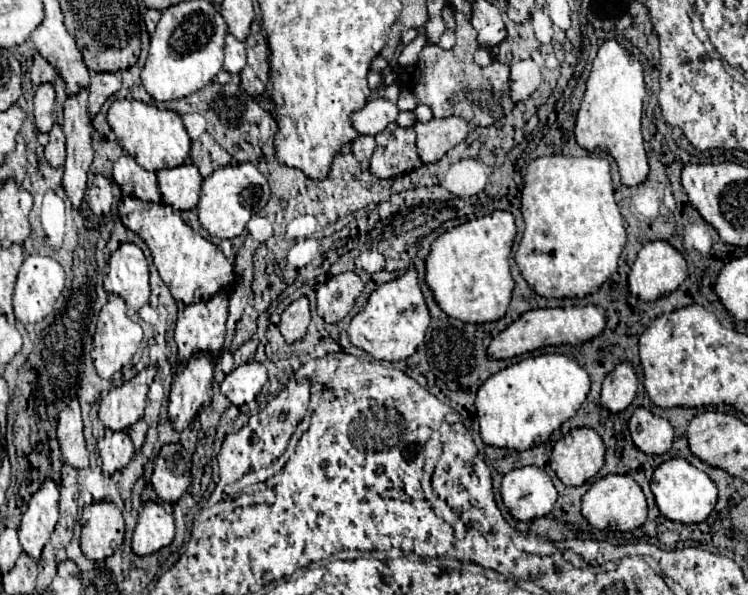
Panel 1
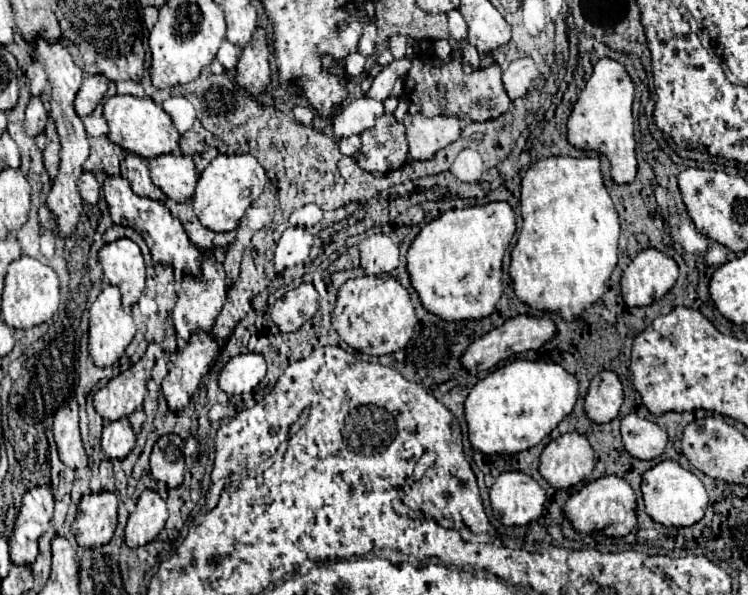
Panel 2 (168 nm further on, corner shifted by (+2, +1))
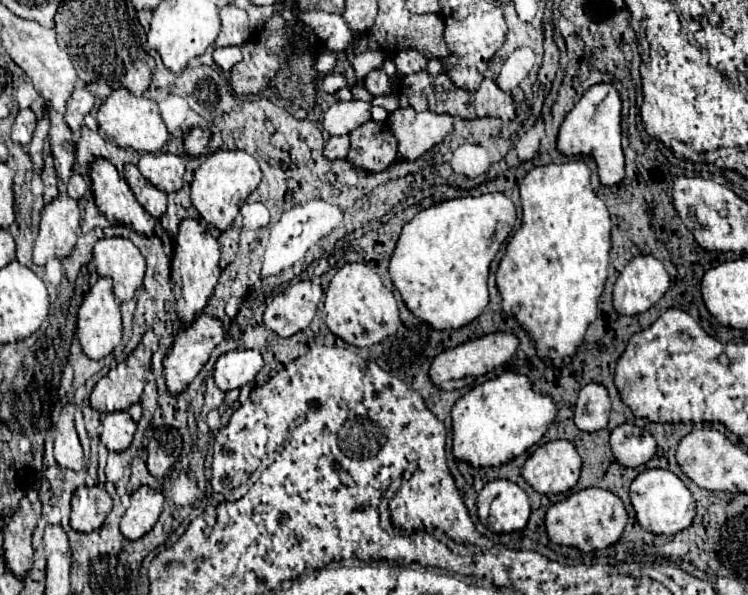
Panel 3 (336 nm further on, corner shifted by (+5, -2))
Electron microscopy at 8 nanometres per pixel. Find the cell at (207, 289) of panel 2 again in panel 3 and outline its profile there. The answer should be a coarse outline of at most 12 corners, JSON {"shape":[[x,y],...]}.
{"shape":[[199,219],[175,237],[173,295],[189,325],[219,279],[219,243]]}

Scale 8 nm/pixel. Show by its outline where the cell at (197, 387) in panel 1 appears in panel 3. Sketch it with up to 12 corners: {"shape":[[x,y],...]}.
{"shape":[[211,315],[175,335],[163,361],[169,391],[185,391],[225,339]]}

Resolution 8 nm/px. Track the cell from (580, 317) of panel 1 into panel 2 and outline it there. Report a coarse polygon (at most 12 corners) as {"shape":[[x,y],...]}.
{"shape":[[516,316],[470,344],[462,364],[488,372],[556,336],[550,316]]}

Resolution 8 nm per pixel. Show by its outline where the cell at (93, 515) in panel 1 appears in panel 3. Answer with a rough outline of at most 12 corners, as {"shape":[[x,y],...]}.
{"shape":[[79,487],[71,499],[71,527],[93,531],[111,511],[111,495]]}

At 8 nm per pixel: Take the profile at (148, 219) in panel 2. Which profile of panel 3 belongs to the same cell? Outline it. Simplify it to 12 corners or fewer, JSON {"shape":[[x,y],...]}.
{"shape":[[89,165],[95,205],[111,225],[153,235],[157,219],[135,199],[115,165]]}

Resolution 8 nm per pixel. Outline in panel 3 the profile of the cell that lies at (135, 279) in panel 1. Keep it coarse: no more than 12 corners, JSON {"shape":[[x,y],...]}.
{"shape":[[125,237],[99,239],[93,261],[129,301],[143,283],[145,259]]}

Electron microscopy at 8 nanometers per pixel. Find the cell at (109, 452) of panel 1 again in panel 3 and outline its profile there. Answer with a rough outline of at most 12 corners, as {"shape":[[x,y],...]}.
{"shape":[[127,411],[107,413],[101,443],[125,451],[135,435]]}

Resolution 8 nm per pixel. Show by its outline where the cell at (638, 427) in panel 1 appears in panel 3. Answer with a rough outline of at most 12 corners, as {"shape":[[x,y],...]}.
{"shape":[[629,423],[611,431],[617,463],[639,467],[657,449],[649,431]]}

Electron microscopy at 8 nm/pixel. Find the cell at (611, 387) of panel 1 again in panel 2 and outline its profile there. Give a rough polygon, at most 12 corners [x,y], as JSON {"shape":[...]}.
{"shape":[[618,374],[592,378],[584,410],[592,422],[618,416],[624,388]]}

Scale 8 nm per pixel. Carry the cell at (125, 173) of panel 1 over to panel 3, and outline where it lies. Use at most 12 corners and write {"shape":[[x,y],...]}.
{"shape":[[125,165],[125,181],[137,201],[159,219],[167,193],[153,187],[135,165]]}

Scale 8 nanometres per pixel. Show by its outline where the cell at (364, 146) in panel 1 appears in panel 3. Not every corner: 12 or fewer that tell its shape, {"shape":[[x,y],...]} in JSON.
{"shape":[[347,135],[329,137],[323,155],[345,159],[349,151]]}

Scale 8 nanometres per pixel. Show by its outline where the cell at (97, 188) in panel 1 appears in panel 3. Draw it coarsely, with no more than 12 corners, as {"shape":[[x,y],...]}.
{"shape":[[79,173],[71,175],[67,195],[81,199],[87,191],[87,181]]}

